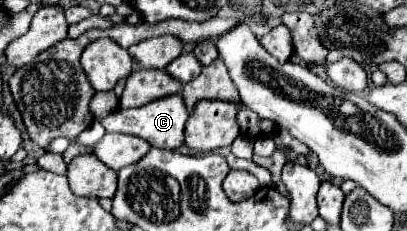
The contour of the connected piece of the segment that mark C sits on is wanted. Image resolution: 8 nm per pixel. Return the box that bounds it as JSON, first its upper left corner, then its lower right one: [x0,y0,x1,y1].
[100,94,188,150]

